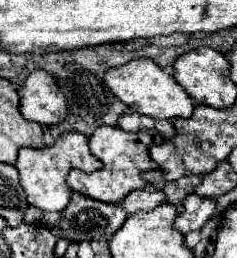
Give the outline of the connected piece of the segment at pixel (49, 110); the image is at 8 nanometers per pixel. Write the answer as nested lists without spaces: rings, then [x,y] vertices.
[[[33,71],[21,87],[21,115],[39,125],[59,125],[67,117],[67,97],[47,71]]]

